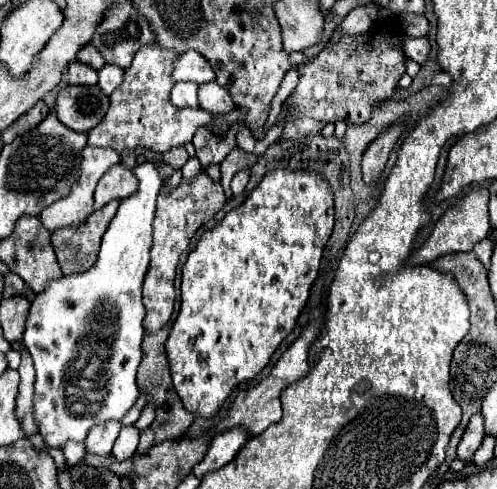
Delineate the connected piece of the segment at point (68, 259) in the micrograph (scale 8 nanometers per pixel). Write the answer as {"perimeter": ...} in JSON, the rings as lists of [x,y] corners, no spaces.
{"perimeter":[[[112,200],[104,208],[92,212],[84,224],[52,232],[52,246],[60,262],[62,274],[86,272],[94,266],[102,236],[116,214],[118,204],[118,200]]]}

